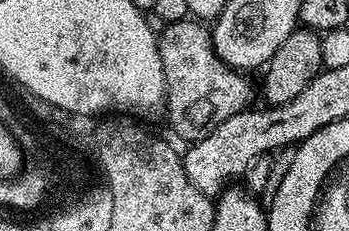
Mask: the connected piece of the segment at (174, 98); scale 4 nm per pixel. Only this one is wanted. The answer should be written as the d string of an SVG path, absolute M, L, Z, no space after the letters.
M195 19L185 21L172 21L162 26L159 38L159 54L161 55L161 67L165 71L165 87L167 99L165 102L165 118L171 124L171 129L179 137L184 137L184 142L200 141L209 131L213 131L229 115L237 115L242 109L248 108L251 101L251 85L246 81L244 74L238 69L231 69L221 58L215 54L215 48L211 42L211 34L208 26Z

